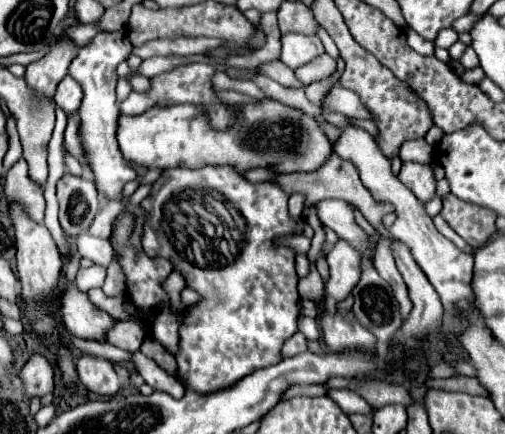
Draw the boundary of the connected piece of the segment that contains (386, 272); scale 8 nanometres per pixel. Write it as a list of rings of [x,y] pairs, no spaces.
[[[379,240],[377,258],[373,260],[373,266],[377,268],[381,278],[385,278],[391,284],[391,288],[395,292],[395,298],[397,298],[397,302],[401,306],[401,318],[405,320],[413,306],[411,306],[409,296],[407,296],[407,286],[405,286],[399,270],[395,268],[395,262],[393,262],[393,256],[391,256],[391,250],[389,250],[389,240]]]

